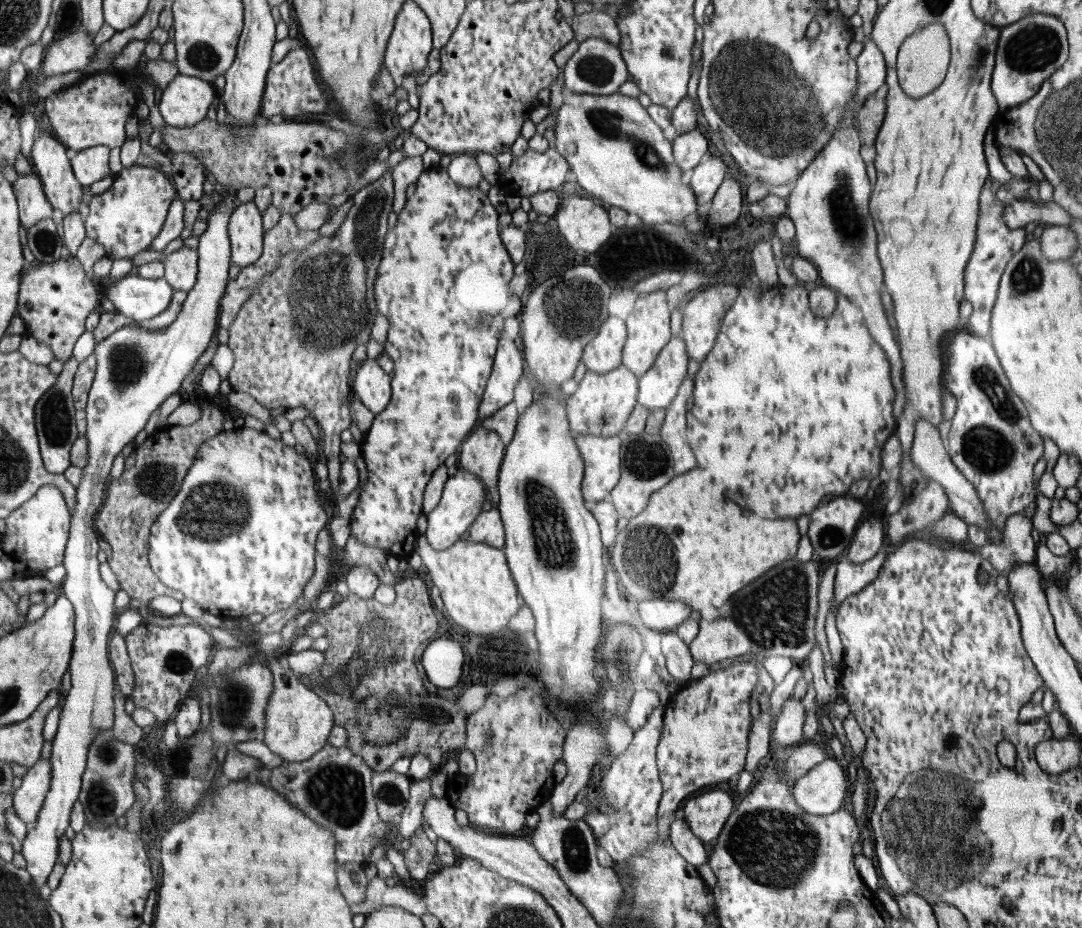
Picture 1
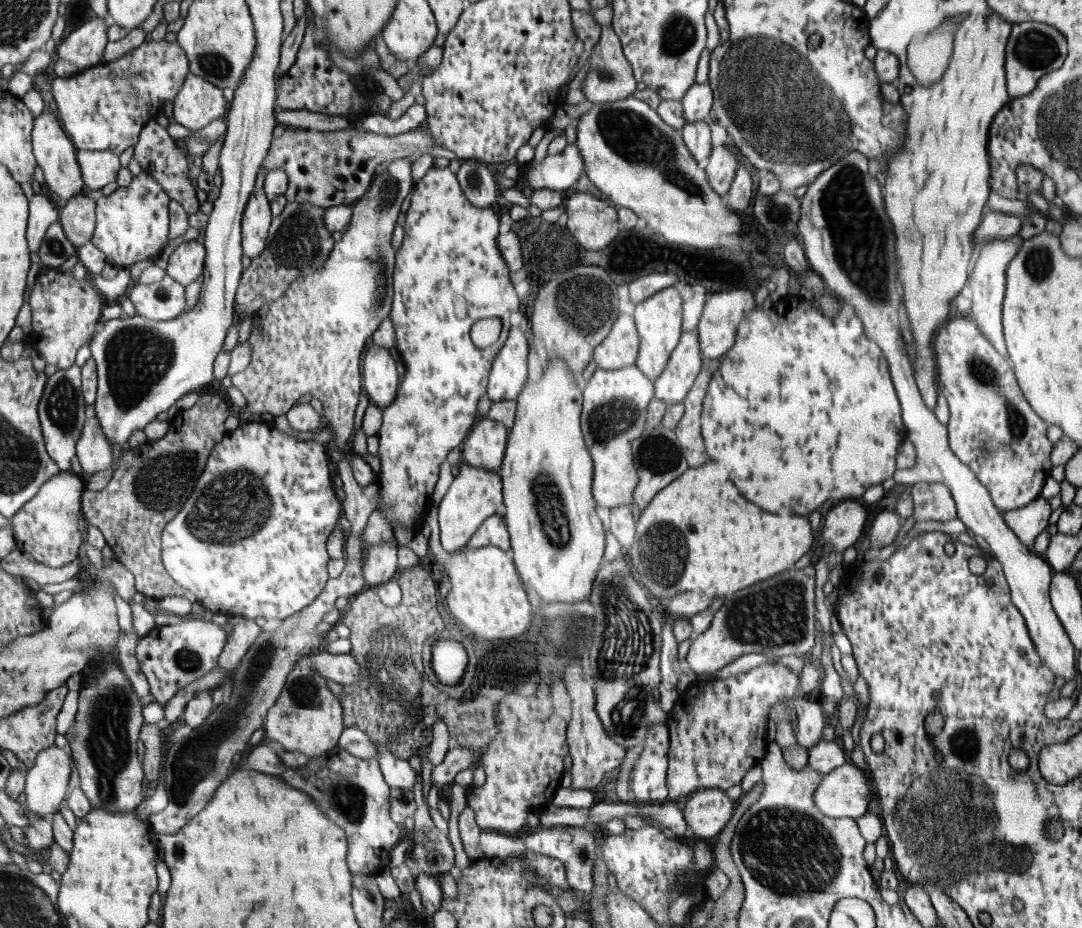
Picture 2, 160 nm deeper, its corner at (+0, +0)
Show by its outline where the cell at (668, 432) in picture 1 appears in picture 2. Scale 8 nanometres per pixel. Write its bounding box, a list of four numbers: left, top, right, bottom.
[675,370,712,469]

